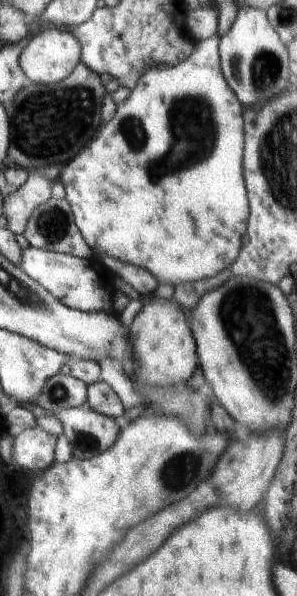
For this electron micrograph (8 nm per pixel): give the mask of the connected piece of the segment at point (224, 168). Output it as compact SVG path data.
M212 35L195 43L193 53L176 66L157 65L149 68L139 78L129 97L116 106L115 117L111 121L103 122L95 137L95 143L89 145L89 149L83 149L69 165L66 164L61 168L59 180L65 185L77 227L91 249L94 249L97 256L107 254L135 266L143 265L157 278L159 285L189 283L213 277L223 269L227 269L241 251L241 237L245 233L249 217L243 159L241 159L241 153L244 153L244 107L225 79L223 68L220 66L219 43L220 36Z

